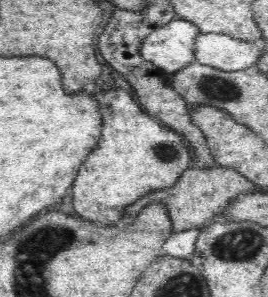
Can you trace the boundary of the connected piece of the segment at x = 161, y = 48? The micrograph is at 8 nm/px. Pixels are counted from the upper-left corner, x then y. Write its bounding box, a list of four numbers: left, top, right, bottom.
[141,17,199,74]

